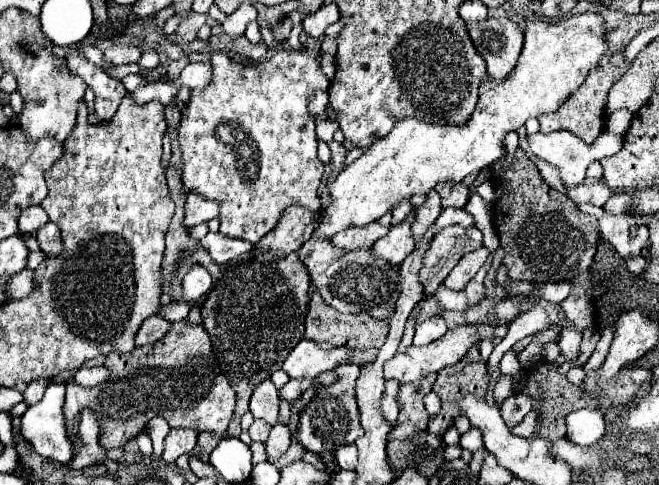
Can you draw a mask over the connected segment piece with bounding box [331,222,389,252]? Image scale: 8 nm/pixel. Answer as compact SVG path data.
M373 222L373 224L367 224L367 226L361 226L361 228L345 228L343 232L335 234L331 238L331 242L337 246L337 248L343 248L343 250L357 250L357 248L365 248L365 246L371 246L375 240L379 240L381 236L385 236L389 232L387 226L379 224L379 222Z

